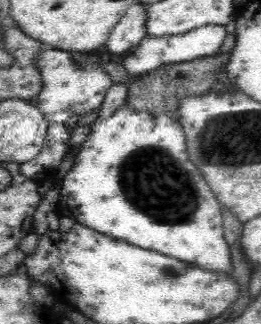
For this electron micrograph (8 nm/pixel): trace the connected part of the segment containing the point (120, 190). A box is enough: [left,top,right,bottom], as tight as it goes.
[57,104,231,272]

